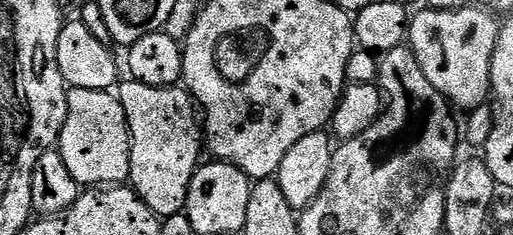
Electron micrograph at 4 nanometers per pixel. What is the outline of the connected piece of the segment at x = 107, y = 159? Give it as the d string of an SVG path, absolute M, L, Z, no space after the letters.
M71 88L68 91L68 115L66 124L60 133L58 149L70 176L82 188L107 188L129 181L130 152L132 136L128 132L128 117L124 111L124 102L115 98L112 90L95 90L94 88Z

